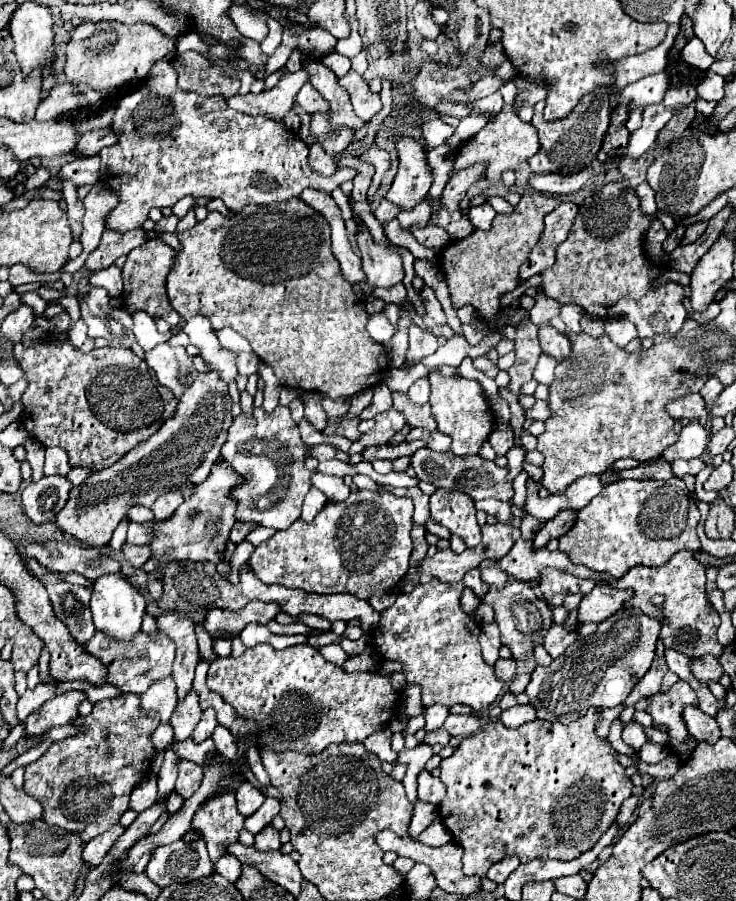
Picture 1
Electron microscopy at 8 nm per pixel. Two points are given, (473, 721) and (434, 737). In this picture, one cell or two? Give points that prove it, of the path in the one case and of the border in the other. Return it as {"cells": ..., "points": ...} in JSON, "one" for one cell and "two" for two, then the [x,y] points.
{"cells":"two","points":[[441,728],[448,731],[452,737]]}

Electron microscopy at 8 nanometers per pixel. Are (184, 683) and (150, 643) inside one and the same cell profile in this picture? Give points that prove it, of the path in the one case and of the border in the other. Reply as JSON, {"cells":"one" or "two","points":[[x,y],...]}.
{"cells":"two","points":[[158,631],[164,632],[165,635],[168,635],[169,639],[173,640],[173,643],[176,647],[173,670],[171,675]]}

